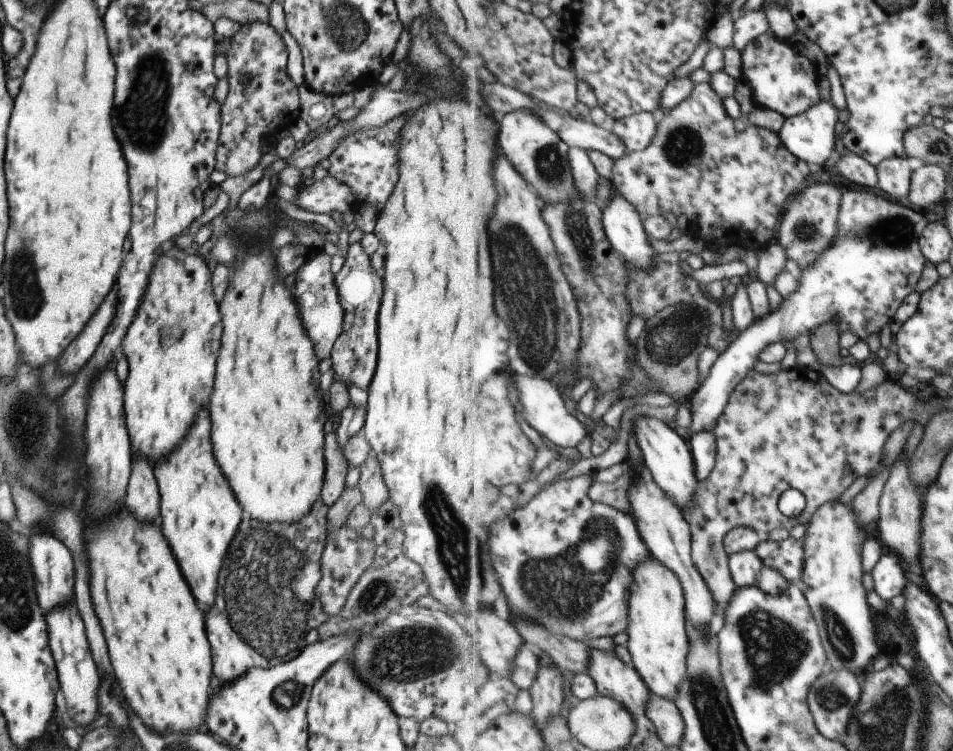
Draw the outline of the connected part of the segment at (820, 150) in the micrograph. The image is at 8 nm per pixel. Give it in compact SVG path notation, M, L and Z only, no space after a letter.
M821 101L806 113L786 118L783 128L778 133L785 146L794 155L797 155L797 158L816 166L819 170L836 151L837 138L835 138L835 130L837 130L837 120L843 119L844 113L837 110L830 101Z

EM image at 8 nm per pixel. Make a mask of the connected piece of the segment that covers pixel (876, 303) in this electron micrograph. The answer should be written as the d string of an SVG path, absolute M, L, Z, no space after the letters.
M864 188L859 191L845 191L843 194L840 206L841 230L836 234L833 248L829 247L811 268L800 271L799 286L796 292L783 301L777 312L770 313L761 320L755 320L748 329L741 332L736 341L733 341L727 352L717 358L707 380L688 400L692 408L692 425L686 433L688 437L714 430L737 385L747 376L749 370L759 360L760 354L769 345L774 342L793 343L800 334L812 332L821 325L828 325L829 321L838 322L841 334L855 331L865 341L869 334L879 332L886 322L894 323L899 306L905 302L905 298L911 292L916 290L929 261L920 245L920 238L924 236L924 230L930 223L927 222L927 218L921 212L905 204L899 204L899 201L877 196L873 192L867 192Z

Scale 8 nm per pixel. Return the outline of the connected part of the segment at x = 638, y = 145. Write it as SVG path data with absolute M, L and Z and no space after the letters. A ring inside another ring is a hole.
M650 112L634 113L619 119L612 131L625 141L629 152L645 150L657 136L659 118Z

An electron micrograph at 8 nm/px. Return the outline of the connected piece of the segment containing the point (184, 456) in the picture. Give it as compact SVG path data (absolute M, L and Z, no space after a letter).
M201 408L193 420L193 426L189 428L189 434L185 440L181 440L181 446L153 466L153 476L159 488L161 532L169 542L173 556L177 558L191 594L205 606L211 606L215 598L217 572L221 568L229 540L241 520L241 508L213 460L209 430L207 412Z

